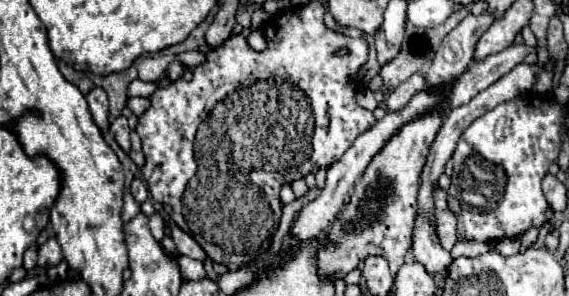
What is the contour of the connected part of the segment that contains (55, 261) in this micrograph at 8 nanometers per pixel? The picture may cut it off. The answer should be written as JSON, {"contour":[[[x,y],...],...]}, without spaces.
{"contour":[[[49,239],[39,247],[39,257],[37,257],[39,267],[53,267],[53,265],[59,265],[61,261],[63,261],[63,253],[55,239]]]}

